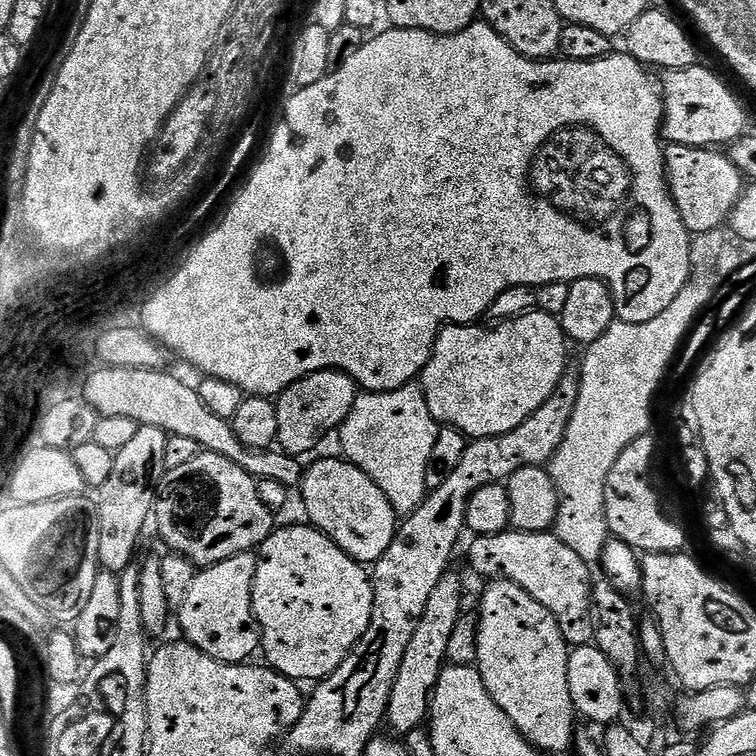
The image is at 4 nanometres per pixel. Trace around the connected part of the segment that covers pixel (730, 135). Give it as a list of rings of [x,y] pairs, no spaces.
[[[693,66],[667,73],[662,80],[664,122],[662,136],[668,144],[695,148],[732,146],[745,135],[748,116],[740,100],[708,68]]]

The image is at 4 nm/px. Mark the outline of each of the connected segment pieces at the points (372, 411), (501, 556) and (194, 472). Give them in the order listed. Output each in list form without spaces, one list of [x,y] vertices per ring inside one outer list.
[[[413,382],[386,394],[360,394],[352,411],[338,429],[343,459],[358,466],[386,494],[398,514],[413,512],[428,495],[426,462],[438,442],[441,425],[426,406],[426,394]]]
[[[509,530],[499,532],[498,534],[490,534],[489,536],[476,536],[473,544],[468,548],[468,564],[480,576],[485,576],[485,581],[491,582],[501,578],[514,582],[518,586],[522,586],[522,590],[526,590],[526,594],[530,594],[530,598],[534,598],[534,602],[542,602],[542,606],[546,606],[546,610],[550,610],[550,614],[554,614],[554,622],[558,622],[558,630],[562,630],[562,638],[570,646],[584,646],[593,639],[594,625],[592,622],[592,586],[594,583],[593,569],[583,560],[578,558],[578,554],[574,554],[574,550],[570,550],[570,546],[566,546],[551,531],[547,532],[518,532]]]
[[[200,451],[178,470],[167,470],[158,485],[154,524],[164,544],[175,555],[184,556],[197,569],[259,549],[274,530],[273,509],[258,498],[258,481],[242,466],[222,454]]]

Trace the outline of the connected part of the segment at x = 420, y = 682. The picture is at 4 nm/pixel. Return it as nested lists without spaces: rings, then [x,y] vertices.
[[[449,574],[434,586],[430,599],[426,601],[426,610],[422,610],[414,638],[410,638],[406,645],[406,654],[402,654],[402,666],[398,666],[398,678],[394,678],[394,690],[390,694],[386,724],[400,732],[396,734],[413,732],[429,719],[432,693],[436,690],[440,671],[446,667],[450,637],[460,621],[465,599],[463,582],[455,574]]]

